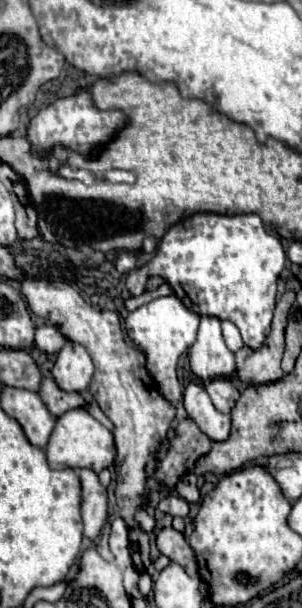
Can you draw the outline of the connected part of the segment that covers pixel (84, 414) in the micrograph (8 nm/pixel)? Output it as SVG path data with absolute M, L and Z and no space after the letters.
M77 408L69 410L63 416L57 418L55 430L49 438L49 444L45 446L45 454L49 460L49 466L59 470L59 468L91 468L95 474L101 470L109 468L115 462L115 442L113 434L99 424L87 410Z

